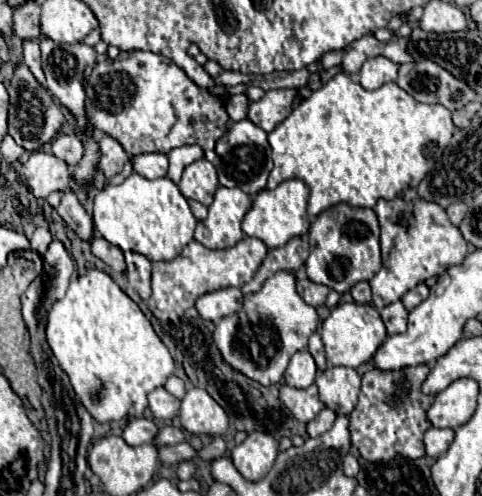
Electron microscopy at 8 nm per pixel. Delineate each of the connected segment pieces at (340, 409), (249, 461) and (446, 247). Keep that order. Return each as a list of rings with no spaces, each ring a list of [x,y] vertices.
[[[332,366],[318,374],[316,386],[320,390],[320,400],[338,416],[348,416],[360,394],[360,372],[354,368]]]
[[[252,432],[232,450],[232,464],[246,480],[262,480],[278,456],[278,442],[264,432]]]
[[[400,196],[394,200],[380,200],[374,208],[380,220],[380,246],[382,246],[382,268],[370,280],[372,302],[378,310],[400,300],[404,292],[412,290],[416,284],[440,276],[454,264],[460,264],[466,250],[466,240],[462,232],[448,220],[446,210],[438,204],[426,200],[404,202]]]

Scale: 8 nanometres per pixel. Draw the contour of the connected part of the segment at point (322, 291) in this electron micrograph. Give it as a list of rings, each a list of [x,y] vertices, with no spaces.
[[[304,270],[296,274],[296,286],[298,286],[298,292],[300,292],[300,288],[302,288],[302,298],[304,298],[304,302],[310,304],[310,306],[314,306],[314,308],[316,308],[316,306],[322,306],[322,304],[326,302],[328,292],[330,292],[326,286],[308,280],[308,276],[306,276]]]

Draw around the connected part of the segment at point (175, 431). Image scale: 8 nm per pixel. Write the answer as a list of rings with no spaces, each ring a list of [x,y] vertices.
[[[160,426],[158,428],[158,434],[154,436],[154,444],[158,448],[164,448],[164,446],[176,446],[180,442],[184,442],[186,436],[180,428],[174,428],[174,426]]]

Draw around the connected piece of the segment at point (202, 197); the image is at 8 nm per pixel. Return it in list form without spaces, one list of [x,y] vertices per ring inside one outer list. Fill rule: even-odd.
[[[204,158],[188,164],[184,168],[184,174],[182,174],[178,188],[186,198],[192,198],[192,200],[202,202],[204,206],[210,206],[214,192],[218,188],[216,168]]]

